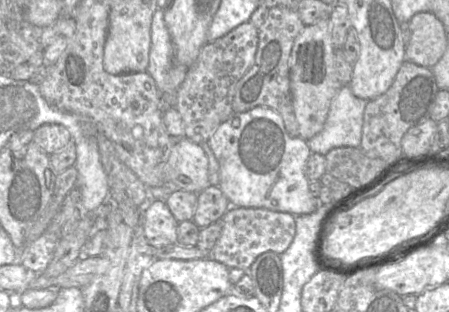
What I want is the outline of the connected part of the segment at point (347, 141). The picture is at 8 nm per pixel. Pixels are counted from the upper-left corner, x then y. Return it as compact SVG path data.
M349 85L341 87L331 103L323 129L307 140L311 152L326 155L333 148L360 147L366 105L367 101L353 95Z

